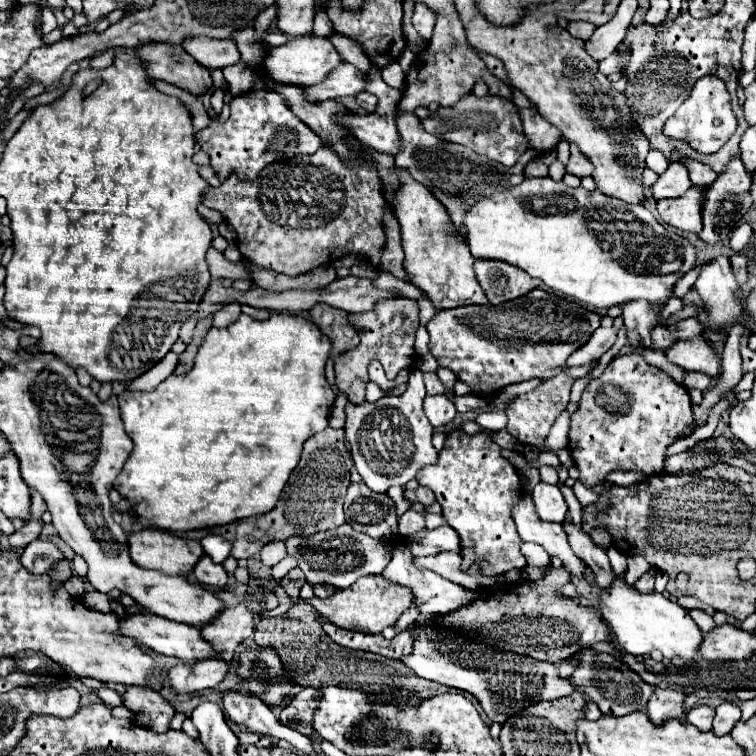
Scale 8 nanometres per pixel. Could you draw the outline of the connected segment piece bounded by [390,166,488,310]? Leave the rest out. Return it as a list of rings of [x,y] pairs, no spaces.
[[[396,166],[400,180],[398,190],[390,198],[390,206],[400,222],[402,248],[404,248],[404,270],[408,280],[418,286],[434,304],[434,308],[456,308],[464,304],[486,304],[486,296],[474,274],[474,258],[470,256],[466,240],[456,232],[448,212],[434,198],[434,194],[412,178],[406,168]]]

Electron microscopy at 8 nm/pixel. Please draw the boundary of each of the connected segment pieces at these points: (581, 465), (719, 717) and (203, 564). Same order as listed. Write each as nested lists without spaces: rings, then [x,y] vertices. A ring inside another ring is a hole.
[[[640,354],[616,356],[602,376],[594,378],[582,392],[578,410],[570,416],[568,450],[580,472],[580,480],[588,490],[592,490],[612,472],[642,472],[646,476],[662,472],[666,446],[670,446],[678,434],[688,432],[692,422],[690,394],[682,384],[674,382],[664,370],[646,364]]]
[[[722,702],[716,708],[716,716],[714,716],[714,728],[712,728],[714,736],[726,736],[738,720],[740,720],[740,708],[730,702]]]
[[[206,554],[202,556],[202,560],[198,560],[198,564],[194,566],[192,574],[198,578],[198,582],[210,584],[210,586],[218,586],[218,588],[226,586],[226,580],[228,580],[228,574],[226,574],[224,566],[210,562],[210,558]]]

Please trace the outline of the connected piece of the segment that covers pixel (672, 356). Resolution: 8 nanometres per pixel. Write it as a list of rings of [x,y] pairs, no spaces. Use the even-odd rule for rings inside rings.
[[[694,336],[676,342],[666,350],[666,358],[688,372],[702,372],[710,378],[718,374],[718,356],[704,336]]]

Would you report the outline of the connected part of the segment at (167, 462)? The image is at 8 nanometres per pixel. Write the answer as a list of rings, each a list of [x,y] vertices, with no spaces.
[[[240,314],[238,320],[230,324],[228,328],[220,328],[220,330],[212,328],[206,334],[196,354],[194,368],[188,374],[168,376],[152,394],[150,392],[122,392],[120,414],[124,418],[126,432],[134,442],[134,450],[130,458],[126,460],[122,472],[118,474],[114,488],[132,502],[134,512],[142,516],[142,526],[184,532],[184,530],[196,530],[196,528],[208,528],[208,526],[222,526],[240,518],[260,516],[264,512],[270,512],[274,504],[278,502],[280,492],[286,486],[292,470],[300,462],[302,444],[316,432],[322,432],[324,428],[328,428],[330,406],[336,398],[334,390],[328,386],[328,380],[324,376],[324,364],[328,356],[330,356],[330,340],[326,340],[320,328],[308,318],[292,316],[292,314],[270,314],[268,320],[254,320],[248,314]]]

